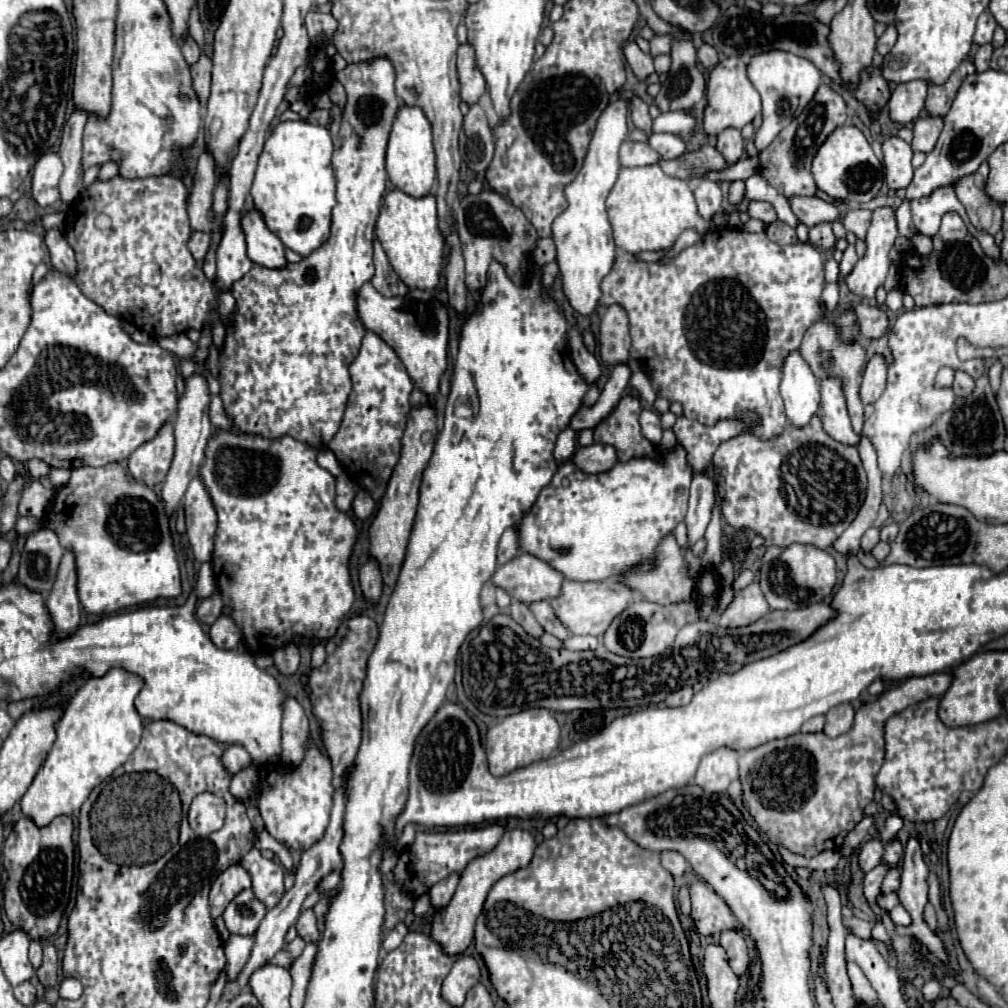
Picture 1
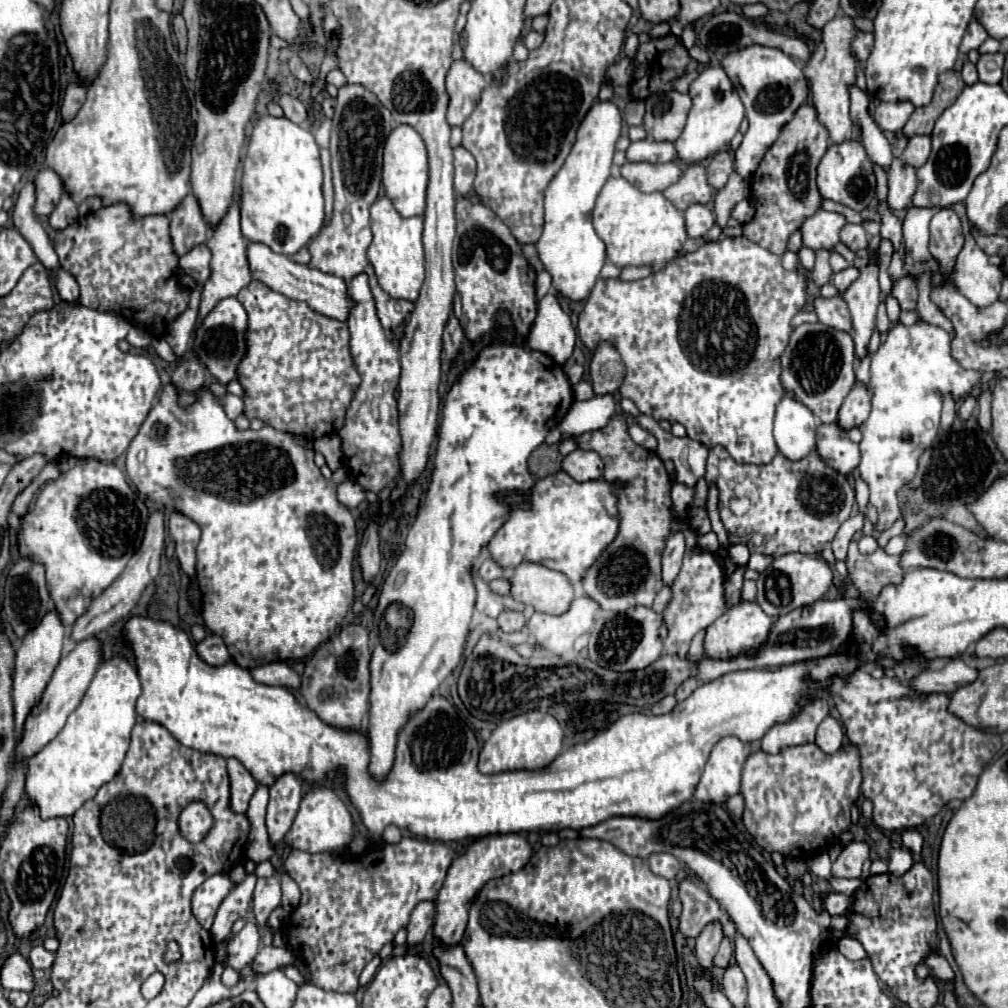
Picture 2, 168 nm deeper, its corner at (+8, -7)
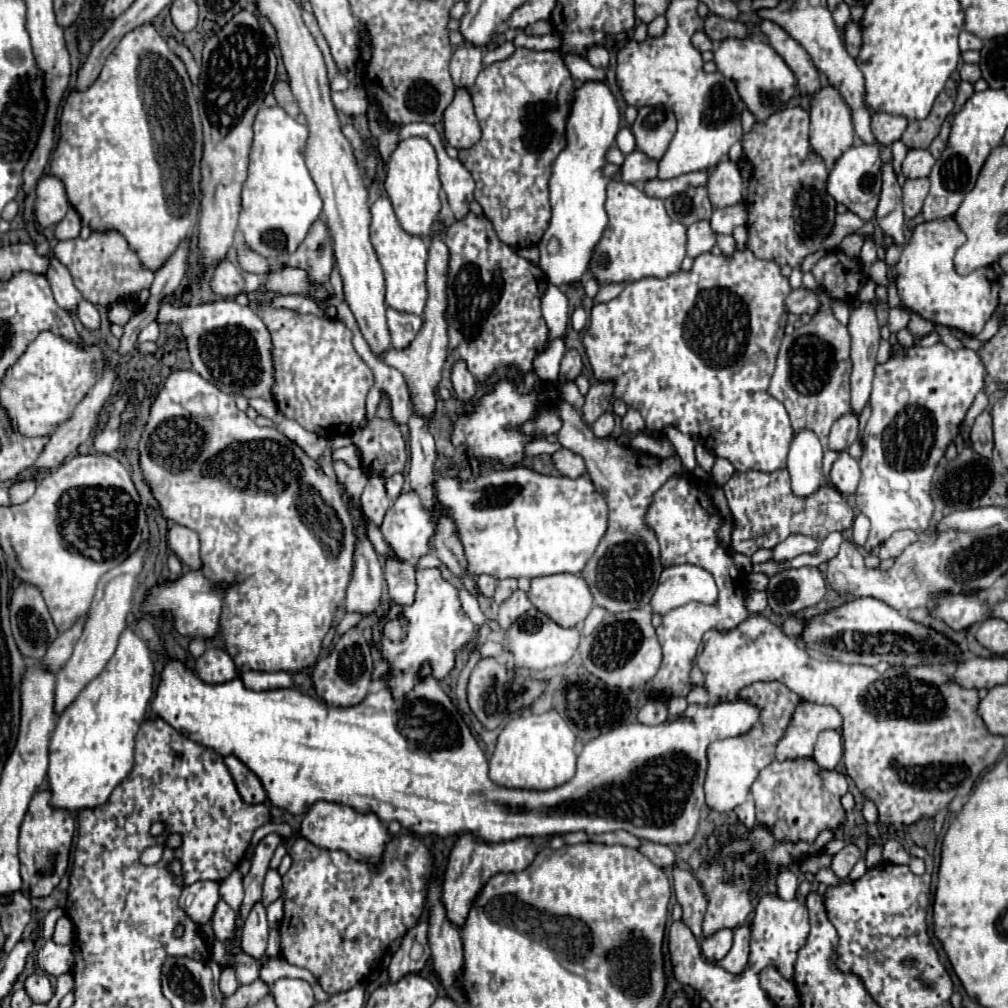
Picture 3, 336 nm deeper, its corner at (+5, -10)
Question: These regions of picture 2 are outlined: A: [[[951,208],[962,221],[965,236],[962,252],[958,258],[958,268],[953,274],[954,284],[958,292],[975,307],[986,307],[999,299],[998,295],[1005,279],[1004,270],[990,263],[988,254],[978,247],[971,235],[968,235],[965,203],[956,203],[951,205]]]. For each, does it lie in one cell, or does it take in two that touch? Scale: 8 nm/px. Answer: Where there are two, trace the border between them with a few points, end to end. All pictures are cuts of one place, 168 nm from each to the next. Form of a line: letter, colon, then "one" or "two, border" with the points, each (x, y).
A: one

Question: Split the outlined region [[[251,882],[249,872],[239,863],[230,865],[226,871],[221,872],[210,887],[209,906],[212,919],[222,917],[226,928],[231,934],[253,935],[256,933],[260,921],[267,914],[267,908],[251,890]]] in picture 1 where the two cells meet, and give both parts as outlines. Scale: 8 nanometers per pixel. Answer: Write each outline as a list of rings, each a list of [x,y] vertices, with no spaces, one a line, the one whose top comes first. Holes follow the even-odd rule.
[[[241,863],[230,865],[226,871],[221,872],[210,887],[209,906],[212,919],[221,917],[225,908],[240,891],[251,889],[251,882],[249,872]]]
[[[242,890],[221,914],[231,934],[253,935],[260,921],[267,914],[267,908],[256,898],[253,890]]]

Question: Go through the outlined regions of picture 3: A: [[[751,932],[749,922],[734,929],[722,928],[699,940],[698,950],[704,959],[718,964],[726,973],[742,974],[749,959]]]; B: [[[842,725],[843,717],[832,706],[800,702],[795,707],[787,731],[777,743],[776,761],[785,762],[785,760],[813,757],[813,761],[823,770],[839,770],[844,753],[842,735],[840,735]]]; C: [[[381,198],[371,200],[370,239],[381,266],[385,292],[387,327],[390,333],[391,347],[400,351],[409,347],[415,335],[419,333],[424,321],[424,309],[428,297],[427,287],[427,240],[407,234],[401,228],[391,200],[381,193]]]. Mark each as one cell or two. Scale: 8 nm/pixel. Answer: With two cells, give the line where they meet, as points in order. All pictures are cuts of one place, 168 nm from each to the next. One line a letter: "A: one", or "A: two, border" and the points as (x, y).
A: two, border (733, 929), (730, 948), (715, 962)
B: two, border (839, 731), (837, 729), (825, 729), (815, 740), (812, 756)
C: two, border (388, 308), (405, 312), (422, 316)

